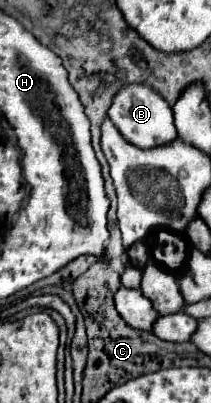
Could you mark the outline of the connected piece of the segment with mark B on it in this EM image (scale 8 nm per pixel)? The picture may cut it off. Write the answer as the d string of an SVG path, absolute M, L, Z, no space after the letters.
M126 85L118 91L118 95L112 101L112 107L108 109L110 121L114 121L116 129L122 133L126 141L132 145L138 145L138 149L154 149L158 145L166 145L176 139L176 127L172 109L168 103L148 85Z

